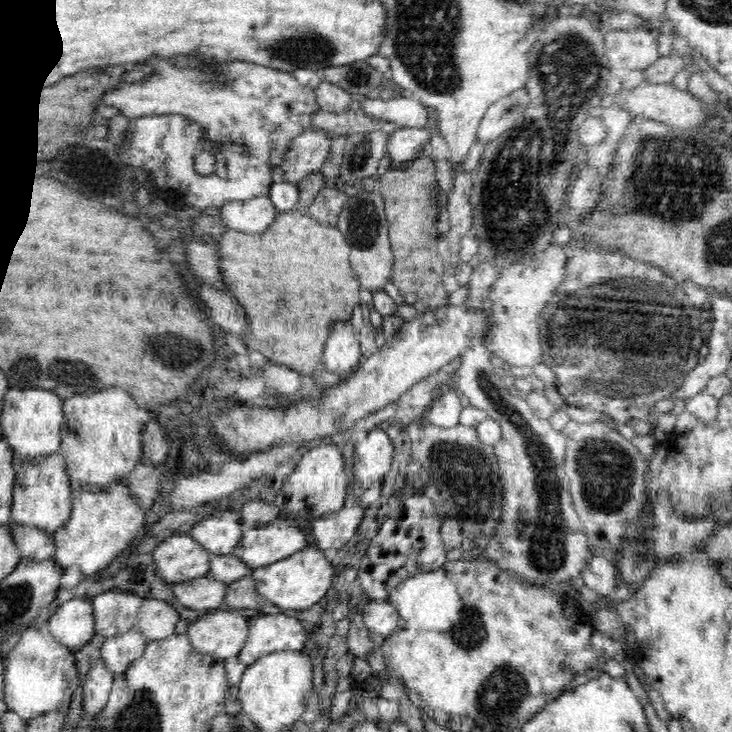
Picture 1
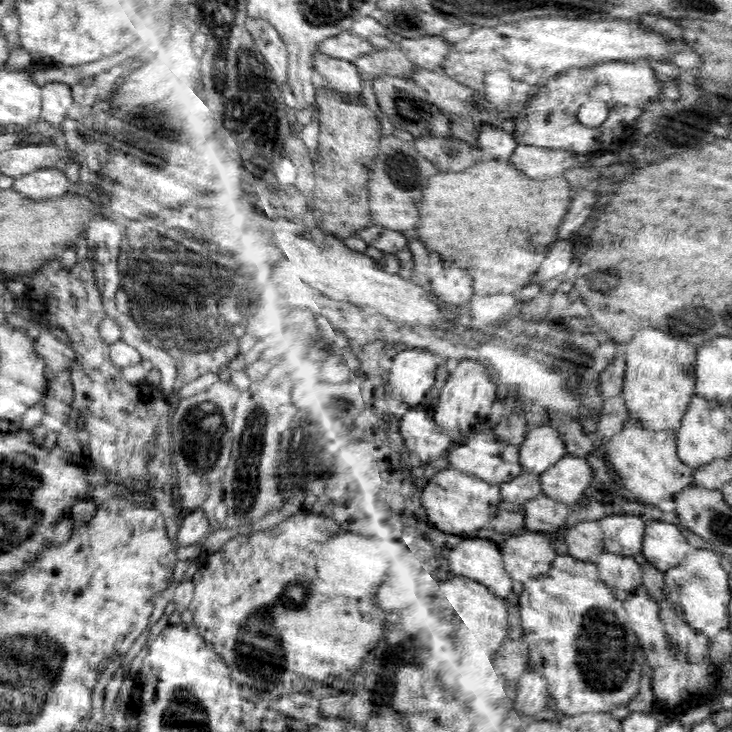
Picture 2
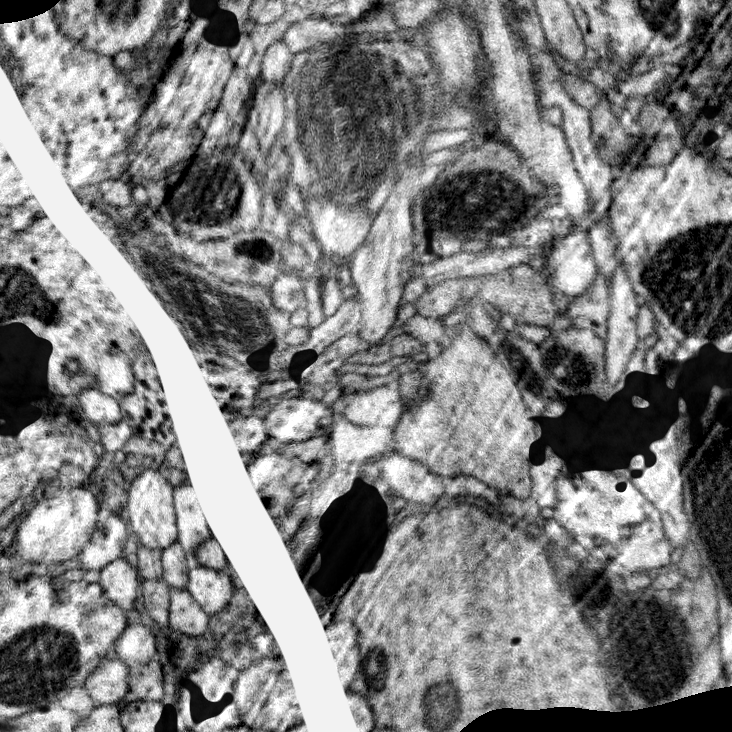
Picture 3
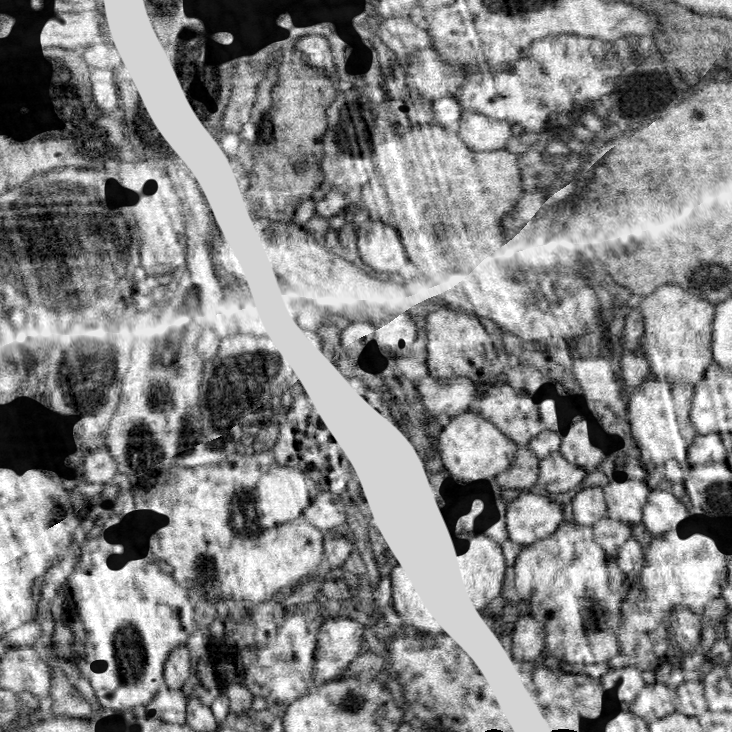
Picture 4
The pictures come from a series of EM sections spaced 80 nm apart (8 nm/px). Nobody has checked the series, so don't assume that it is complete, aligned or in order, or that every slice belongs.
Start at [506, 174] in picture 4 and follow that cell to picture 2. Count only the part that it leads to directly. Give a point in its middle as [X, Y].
[494, 221]

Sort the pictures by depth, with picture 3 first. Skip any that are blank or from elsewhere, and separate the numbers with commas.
3, 2, 1, 4

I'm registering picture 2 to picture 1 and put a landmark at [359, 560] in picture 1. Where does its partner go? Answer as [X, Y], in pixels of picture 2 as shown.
[398, 472]

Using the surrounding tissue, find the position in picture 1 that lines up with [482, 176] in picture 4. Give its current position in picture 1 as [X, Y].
[248, 256]

